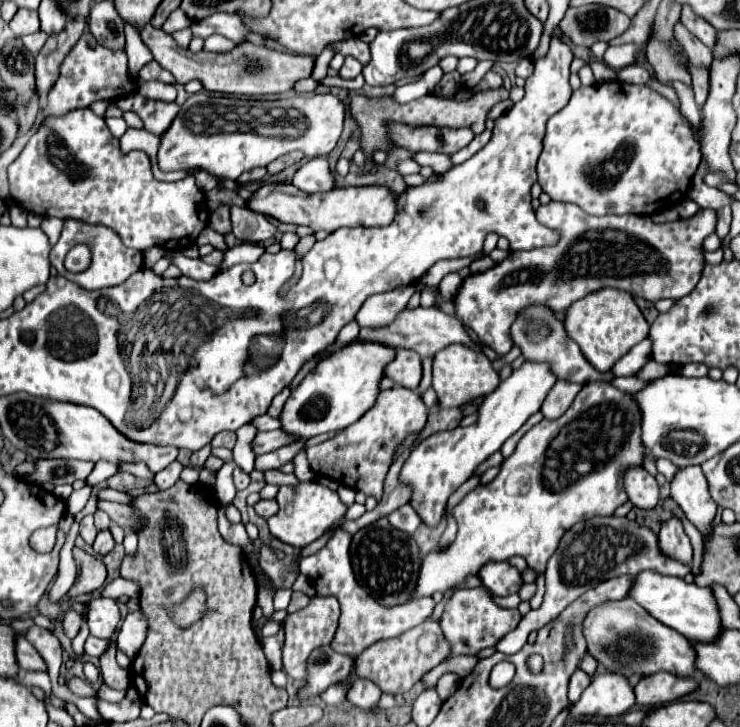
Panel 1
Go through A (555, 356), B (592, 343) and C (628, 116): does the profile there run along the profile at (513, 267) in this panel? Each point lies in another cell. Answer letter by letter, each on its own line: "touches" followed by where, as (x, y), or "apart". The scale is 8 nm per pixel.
A: touches (522, 309)
B: touches (597, 290)
C: touches (598, 215)

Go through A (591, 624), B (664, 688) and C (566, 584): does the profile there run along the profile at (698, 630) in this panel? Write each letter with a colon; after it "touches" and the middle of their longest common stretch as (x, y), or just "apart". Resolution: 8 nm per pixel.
A: touches (659, 620)
B: apart
C: touches (659, 572)

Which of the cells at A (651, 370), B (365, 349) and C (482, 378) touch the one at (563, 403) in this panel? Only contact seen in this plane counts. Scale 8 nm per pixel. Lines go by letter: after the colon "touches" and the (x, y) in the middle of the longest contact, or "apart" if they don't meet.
A: apart
B: apart
C: apart

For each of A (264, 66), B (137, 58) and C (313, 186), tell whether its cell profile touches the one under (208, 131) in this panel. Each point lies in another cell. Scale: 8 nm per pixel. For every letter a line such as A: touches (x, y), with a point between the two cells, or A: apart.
A: touches (238, 95)
B: apart
C: touches (317, 157)

